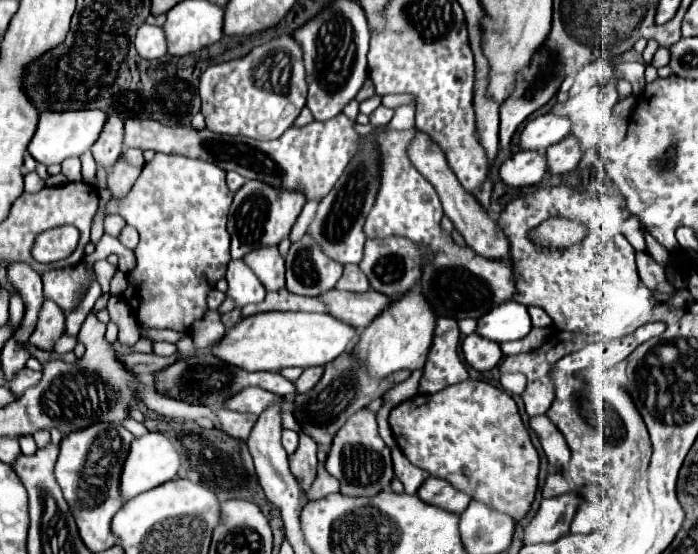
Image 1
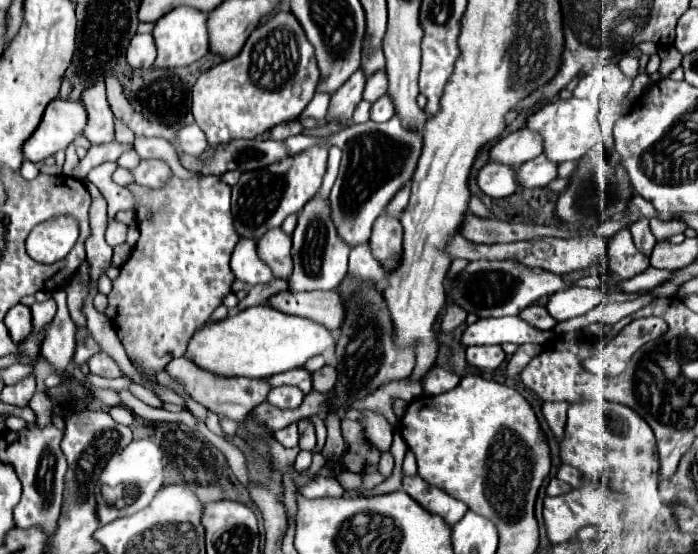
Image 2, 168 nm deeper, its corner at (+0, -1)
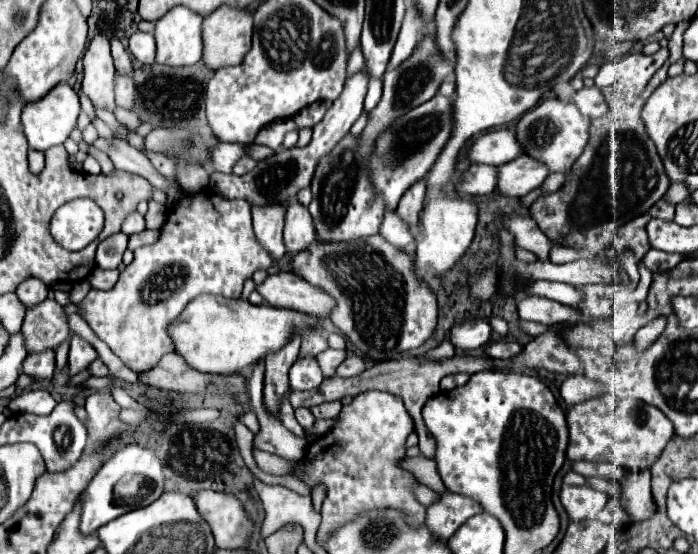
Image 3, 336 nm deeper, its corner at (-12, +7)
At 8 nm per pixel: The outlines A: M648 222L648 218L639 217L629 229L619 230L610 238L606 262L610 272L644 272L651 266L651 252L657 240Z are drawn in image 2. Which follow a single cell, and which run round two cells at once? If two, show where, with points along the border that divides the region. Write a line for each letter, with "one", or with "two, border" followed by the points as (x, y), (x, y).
A: two, border (629, 229), (634, 244), (644, 253), (650, 255)

